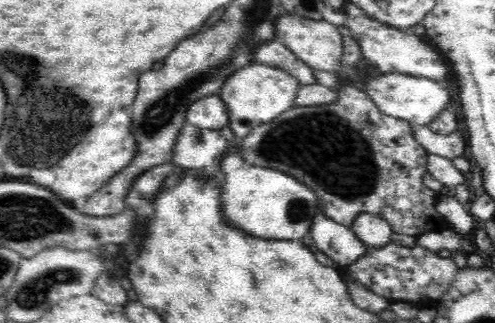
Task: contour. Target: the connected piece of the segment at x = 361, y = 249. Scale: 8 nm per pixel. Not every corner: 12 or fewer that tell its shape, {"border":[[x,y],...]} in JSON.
{"border":[[313,218],[313,245],[343,269],[370,249],[351,228]]}

